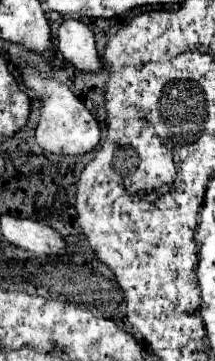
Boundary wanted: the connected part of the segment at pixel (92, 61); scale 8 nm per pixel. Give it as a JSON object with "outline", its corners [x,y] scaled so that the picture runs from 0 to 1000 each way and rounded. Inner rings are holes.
{"outline":[[[349,53],[293,58],[284,75],[265,80],[256,130],[367,197],[451,202],[479,191],[479,175],[442,130],[442,102],[423,80],[377,58],[349,58]]]}

